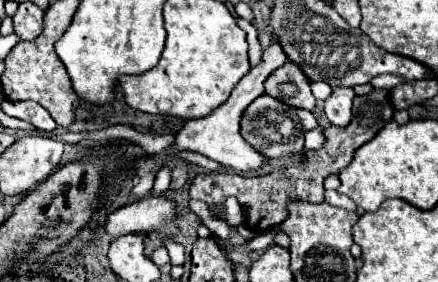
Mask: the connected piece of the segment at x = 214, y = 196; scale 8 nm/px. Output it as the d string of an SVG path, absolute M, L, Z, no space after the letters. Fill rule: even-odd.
M372 90L366 96L354 98L354 116L348 126L326 128L326 144L320 150L304 152L308 164L294 164L284 170L284 174L266 174L260 178L244 178L238 174L198 174L190 186L190 198L202 200L208 206L220 212L222 202L228 196L236 196L240 204L246 204L246 226L254 232L264 232L284 222L290 202L314 202L320 204L324 200L324 178L332 174L340 174L344 166L348 166L354 158L354 152L370 142L384 124L388 124L394 116L394 106L390 102L390 90ZM250 206L250 208L248 208ZM258 228L258 230L256 230Z

